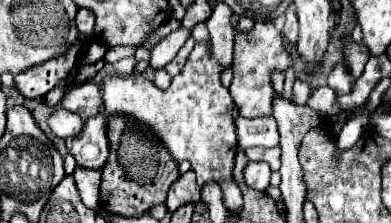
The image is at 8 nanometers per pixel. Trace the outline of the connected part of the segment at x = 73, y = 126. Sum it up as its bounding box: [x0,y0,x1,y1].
[49,108,83,138]

